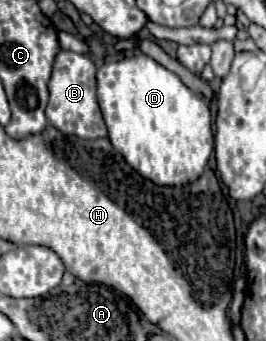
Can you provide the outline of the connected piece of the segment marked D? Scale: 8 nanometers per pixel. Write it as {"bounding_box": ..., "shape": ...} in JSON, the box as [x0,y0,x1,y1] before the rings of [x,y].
{"bounding_box":[98,55,214,185],"shape":[[[134,55],[98,69],[98,101],[112,147],[156,185],[184,185],[202,175],[214,149],[210,107],[182,79],[148,55]]]}

